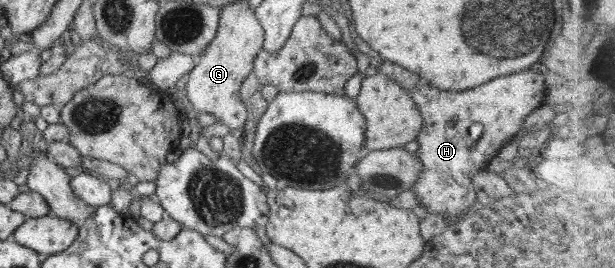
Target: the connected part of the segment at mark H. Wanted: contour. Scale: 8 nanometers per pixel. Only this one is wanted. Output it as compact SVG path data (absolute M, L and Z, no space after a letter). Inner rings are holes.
M532 69L496 77L487 83L462 92L427 87L423 81L420 81L410 91L410 96L418 105L424 119L421 131L416 137L419 141L419 149L414 153L421 163L422 172L412 185L411 190L418 195L419 206L427 207L431 214L444 216L445 213L449 213L451 217L455 213L465 213L477 201L475 190L473 190L473 175L486 169L487 162L497 156L500 148L505 146L510 137L514 137L517 131L522 128L521 124L525 117L546 101L559 100L550 87L550 80L544 78L541 72L535 72ZM475 123L483 125L483 133L479 139L474 141L469 134L469 127Z

